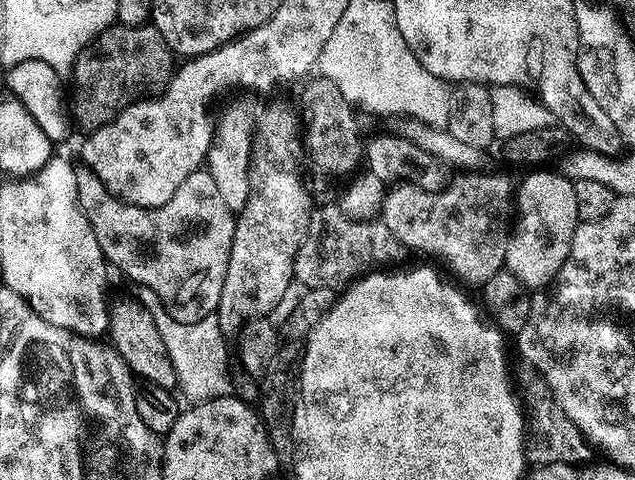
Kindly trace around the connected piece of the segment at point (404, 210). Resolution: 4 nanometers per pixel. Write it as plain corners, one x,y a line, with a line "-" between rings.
460,173
456,182
448,181
441,190
392,185
383,197
381,211
381,221
403,247
436,254
460,283
475,288
482,287
489,276
504,269
509,223
513,218
513,182
511,186
503,174
483,173

